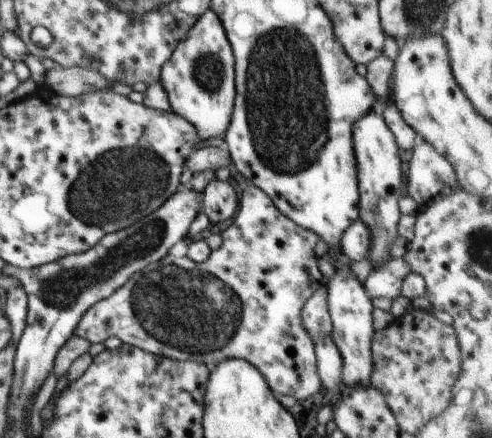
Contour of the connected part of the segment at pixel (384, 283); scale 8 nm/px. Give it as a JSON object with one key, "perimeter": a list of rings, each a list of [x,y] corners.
{"perimeter":[[[391,258],[385,265],[373,270],[365,278],[363,285],[371,299],[387,297],[394,300],[401,295],[403,282],[411,273],[410,263],[405,258]]]}

